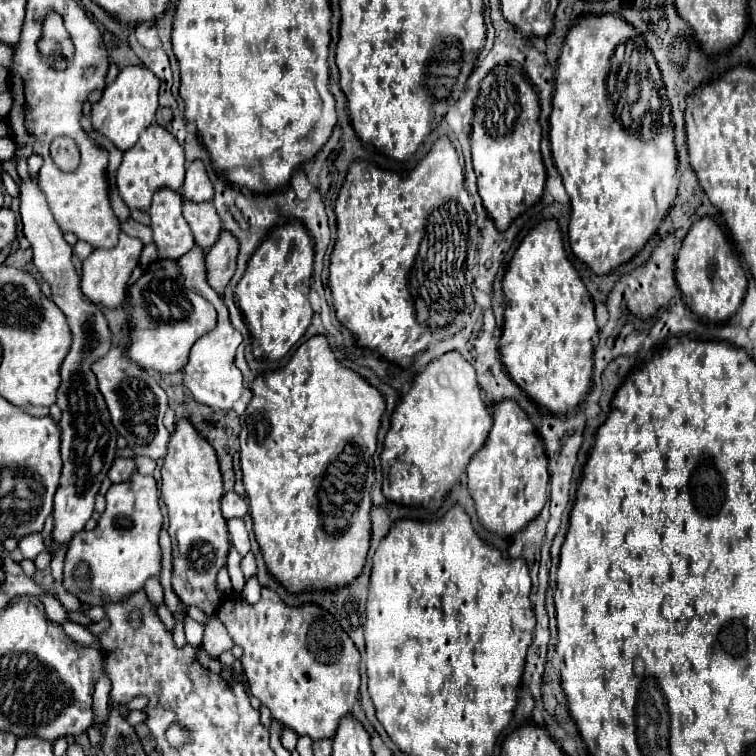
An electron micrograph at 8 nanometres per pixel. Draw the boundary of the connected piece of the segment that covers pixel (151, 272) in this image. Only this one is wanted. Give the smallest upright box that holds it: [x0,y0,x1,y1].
[127,260,215,374]

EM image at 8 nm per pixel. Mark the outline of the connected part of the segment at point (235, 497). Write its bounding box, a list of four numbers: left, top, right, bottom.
[221,490,249,520]

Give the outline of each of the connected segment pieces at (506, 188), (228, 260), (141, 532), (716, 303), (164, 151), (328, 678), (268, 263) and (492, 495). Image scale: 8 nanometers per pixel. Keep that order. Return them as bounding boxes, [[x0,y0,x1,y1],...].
[[471,66,547,232],[205,232,237,298],[63,476,163,606],[675,218,747,322],[117,124,185,210],[219,590,361,740],[235,224,313,360],[467,400,547,538]]

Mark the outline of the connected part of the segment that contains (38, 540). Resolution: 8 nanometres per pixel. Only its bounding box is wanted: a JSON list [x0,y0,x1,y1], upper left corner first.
[19,534,45,560]

